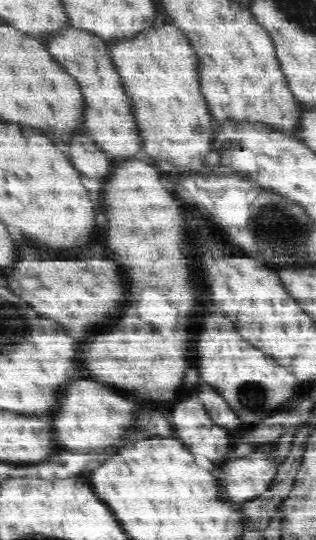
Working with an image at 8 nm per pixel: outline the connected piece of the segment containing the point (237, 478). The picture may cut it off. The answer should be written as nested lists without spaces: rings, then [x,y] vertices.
[[[268,446],[268,450],[256,450],[226,464],[224,484],[230,488],[230,496],[241,504],[264,495],[280,474],[283,463],[284,459],[280,459],[273,446]]]

